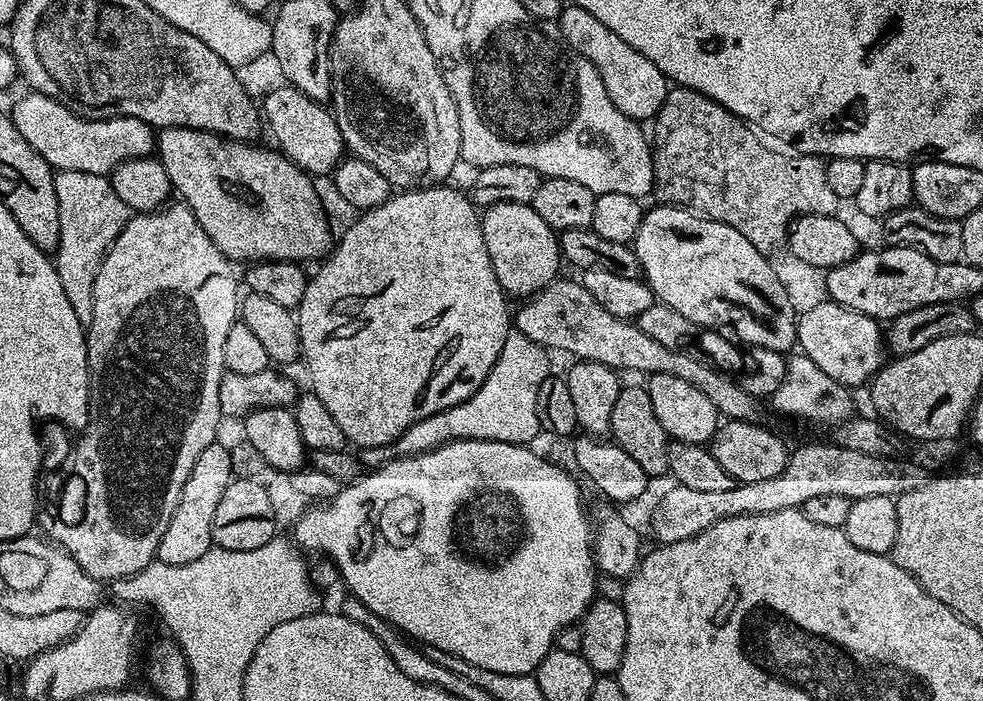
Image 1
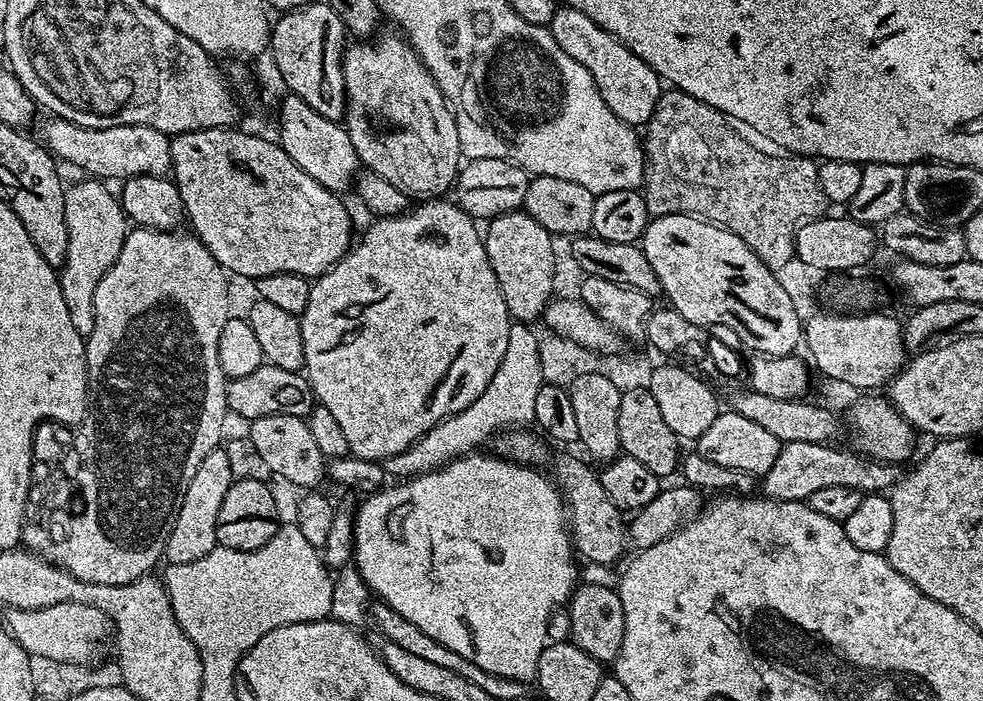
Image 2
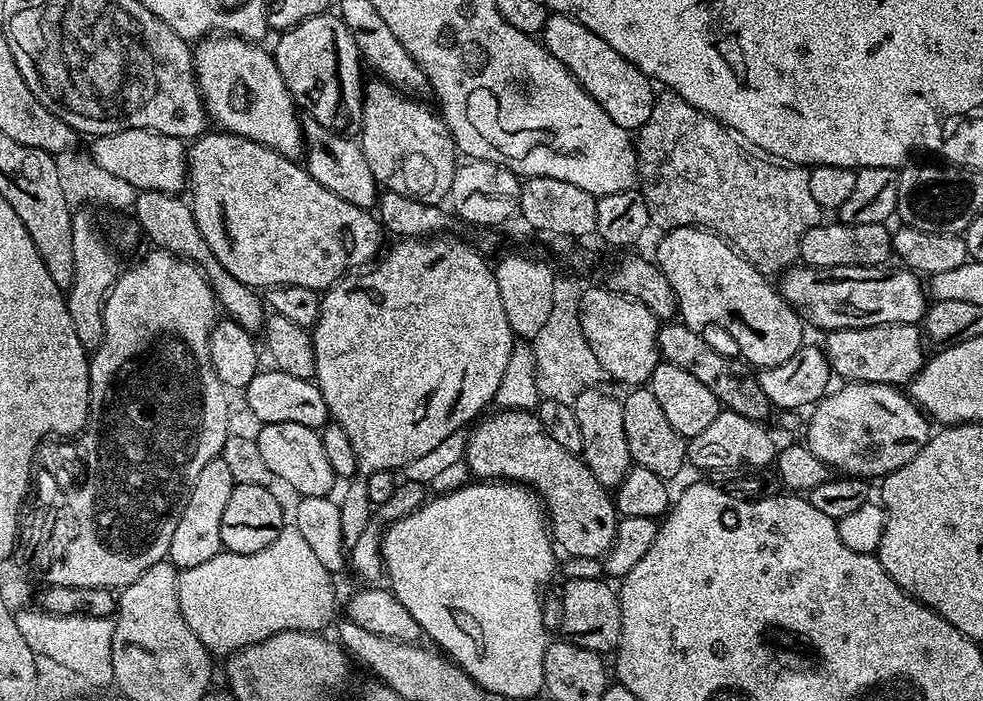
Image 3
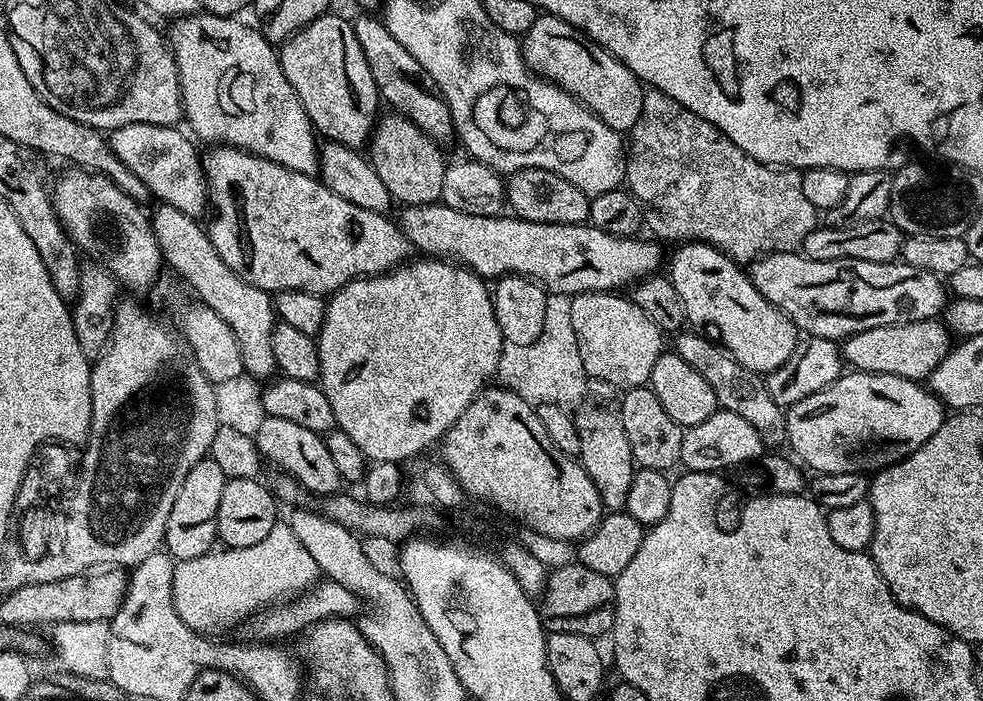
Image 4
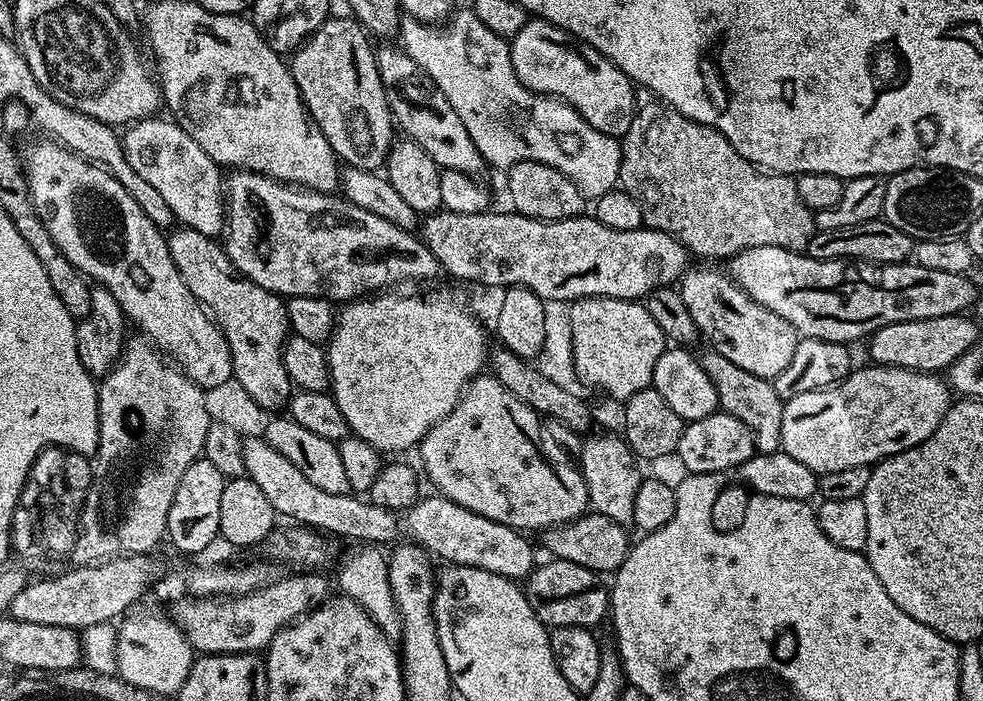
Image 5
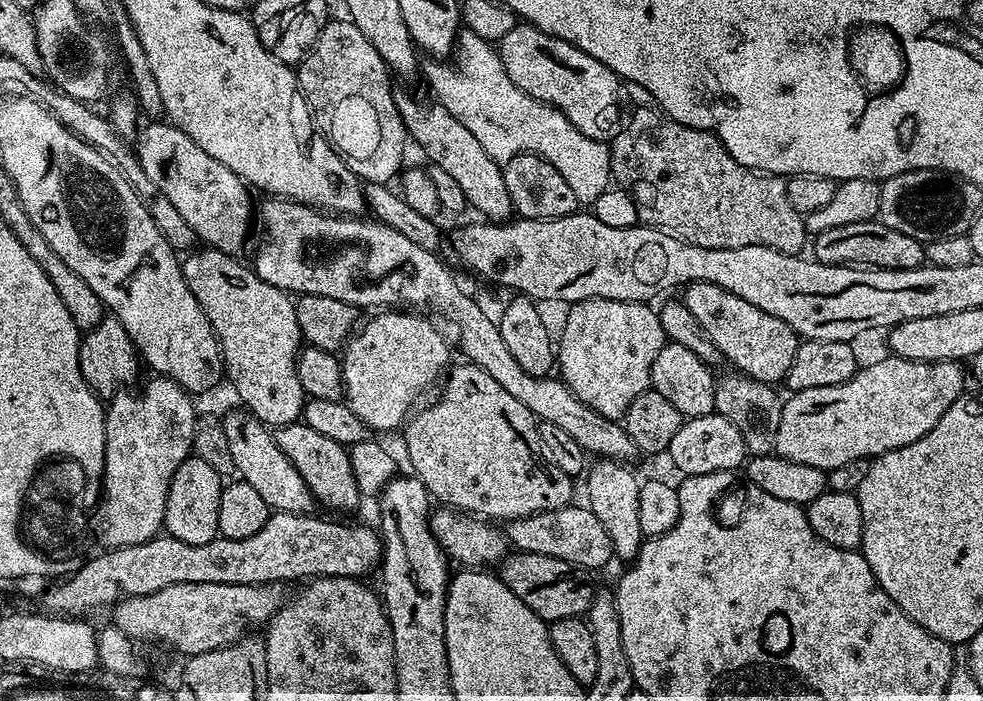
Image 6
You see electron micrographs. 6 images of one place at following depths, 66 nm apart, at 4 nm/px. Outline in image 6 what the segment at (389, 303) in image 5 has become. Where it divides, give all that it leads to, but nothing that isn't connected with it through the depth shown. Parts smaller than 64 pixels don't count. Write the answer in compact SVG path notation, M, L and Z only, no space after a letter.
M380 310L373 316L376 317L366 321L364 329L362 329L362 324L359 331L342 349L343 399L348 408L354 410L354 414L358 414L358 418L362 418L362 422L373 433L392 432L396 427L399 429L409 419L410 413L417 407L416 399L426 395L428 387L436 379L439 381L445 375L449 367L448 347L450 348L450 344L445 333L427 315L417 314L412 310Z

